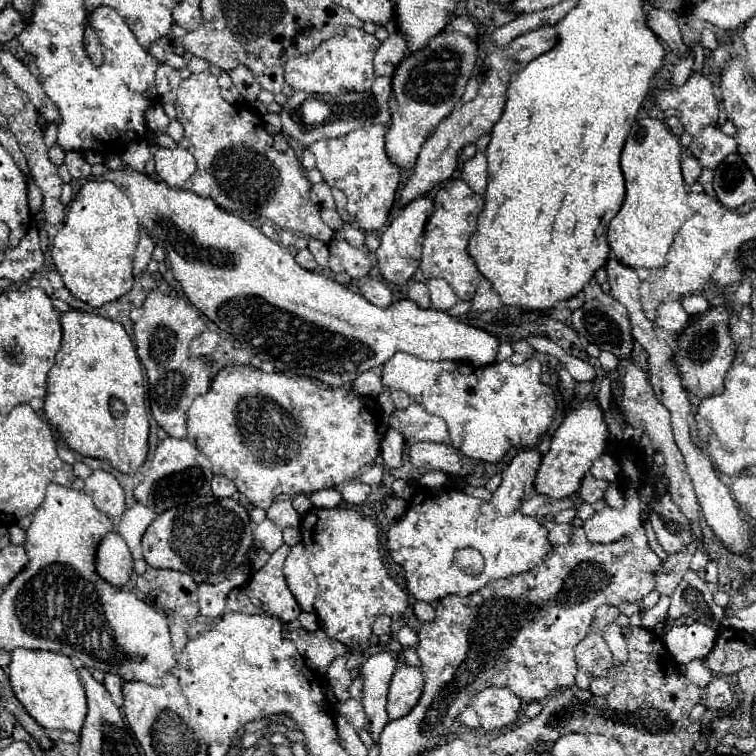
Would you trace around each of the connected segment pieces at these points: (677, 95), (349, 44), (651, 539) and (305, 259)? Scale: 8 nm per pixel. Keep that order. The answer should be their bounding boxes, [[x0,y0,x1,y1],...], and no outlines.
[[656,71,718,137],[284,27,378,93],[644,521,668,563],[296,249,316,271]]

